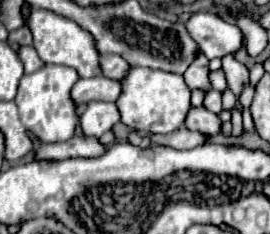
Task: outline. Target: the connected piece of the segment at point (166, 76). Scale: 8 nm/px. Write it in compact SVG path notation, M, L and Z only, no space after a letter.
M132 68L126 78L122 78L122 94L116 100L122 122L138 132L152 134L170 134L184 126L184 120L190 112L190 88L180 74L150 70L150 68Z

